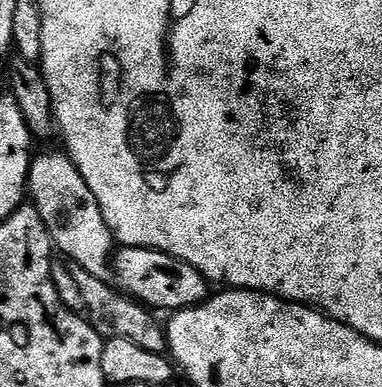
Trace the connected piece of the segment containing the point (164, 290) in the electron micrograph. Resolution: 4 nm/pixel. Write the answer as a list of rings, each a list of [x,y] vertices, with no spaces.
[[[118,247],[111,263],[113,266],[113,280],[116,287],[124,292],[126,296],[132,296],[137,303],[145,305],[150,310],[162,308],[165,314],[172,314],[181,308],[193,308],[197,304],[202,304],[211,295],[210,281],[206,280],[199,270],[195,270],[195,266],[191,266],[171,254],[160,252],[154,248]]]

